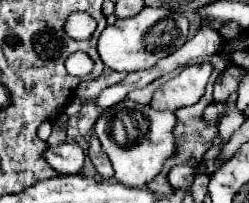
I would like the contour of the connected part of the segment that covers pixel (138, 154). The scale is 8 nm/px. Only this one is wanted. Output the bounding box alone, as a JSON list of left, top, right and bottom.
[95,106,177,186]

